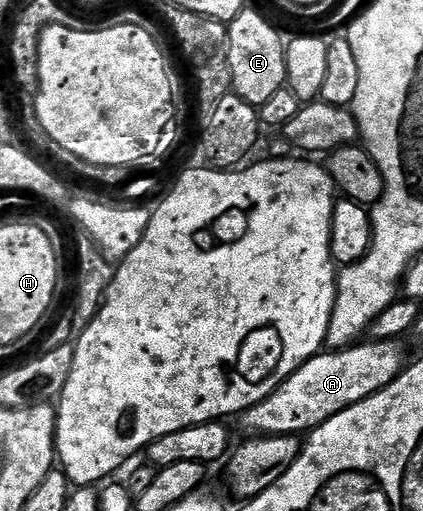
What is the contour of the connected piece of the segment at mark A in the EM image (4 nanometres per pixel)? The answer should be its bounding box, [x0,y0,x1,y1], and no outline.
[240,339,407,438]

